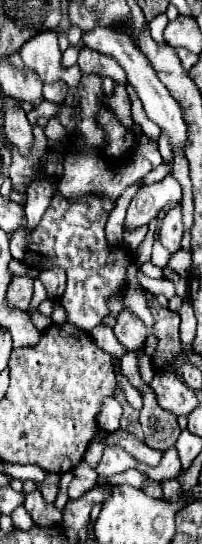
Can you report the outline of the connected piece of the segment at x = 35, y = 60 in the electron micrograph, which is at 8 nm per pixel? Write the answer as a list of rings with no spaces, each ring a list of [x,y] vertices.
[[[45,30],[45,32],[29,38],[29,42],[25,42],[25,46],[21,46],[19,54],[21,54],[23,62],[41,76],[43,82],[65,80],[71,86],[77,86],[81,80],[79,66],[73,66],[73,68],[61,66],[61,52],[57,46],[55,30]]]

